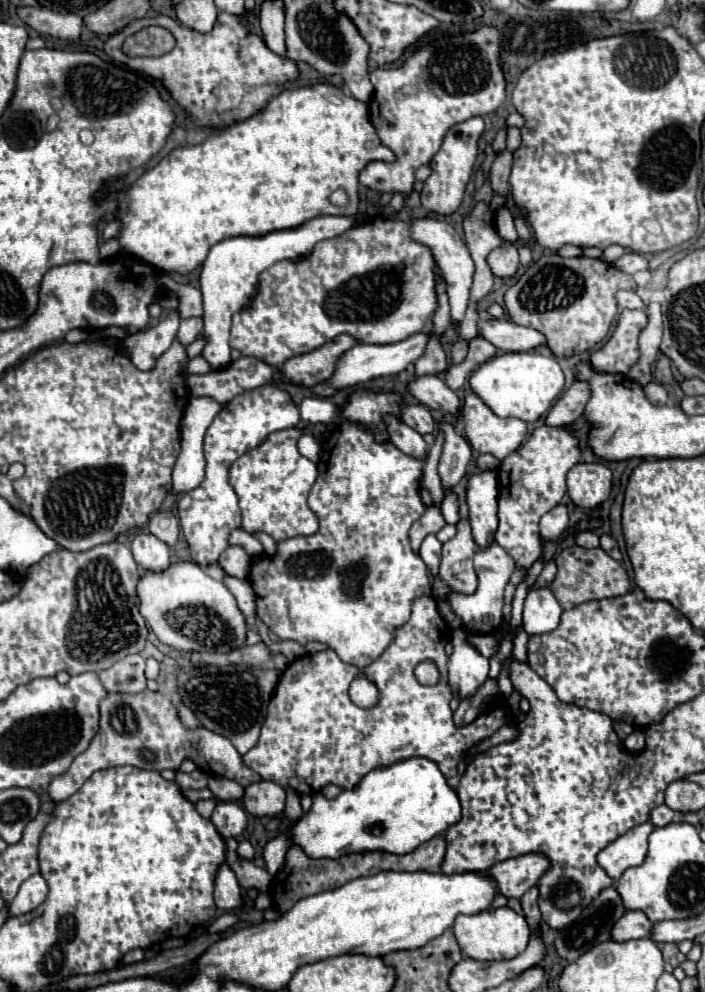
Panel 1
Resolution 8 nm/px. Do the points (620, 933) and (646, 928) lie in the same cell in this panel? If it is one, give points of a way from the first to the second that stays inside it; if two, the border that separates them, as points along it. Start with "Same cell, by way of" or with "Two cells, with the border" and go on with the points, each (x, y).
Same cell, by way of (642, 932)

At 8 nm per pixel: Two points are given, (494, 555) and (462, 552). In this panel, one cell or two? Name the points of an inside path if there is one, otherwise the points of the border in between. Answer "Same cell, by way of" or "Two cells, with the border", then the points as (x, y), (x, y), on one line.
Two cells, with the border (446, 600), (446, 594), (450, 590), (463, 592), (464, 594), (473, 594), (476, 591), (478, 577), (474, 570), (473, 557), (479, 549)

